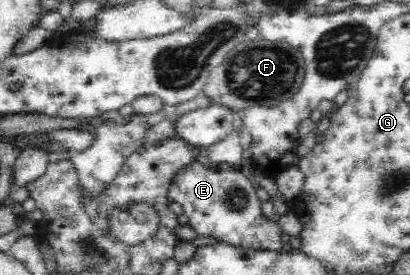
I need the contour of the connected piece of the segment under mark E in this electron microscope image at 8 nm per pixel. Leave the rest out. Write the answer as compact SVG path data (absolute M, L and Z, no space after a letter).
M199 162L176 171L169 185L169 191L163 204L174 201L179 203L187 224L196 235L213 237L218 242L246 249L268 249L281 251L287 248L282 242L282 233L277 216L263 213L263 202L258 198L256 183L244 171L221 170L218 166L204 166Z

